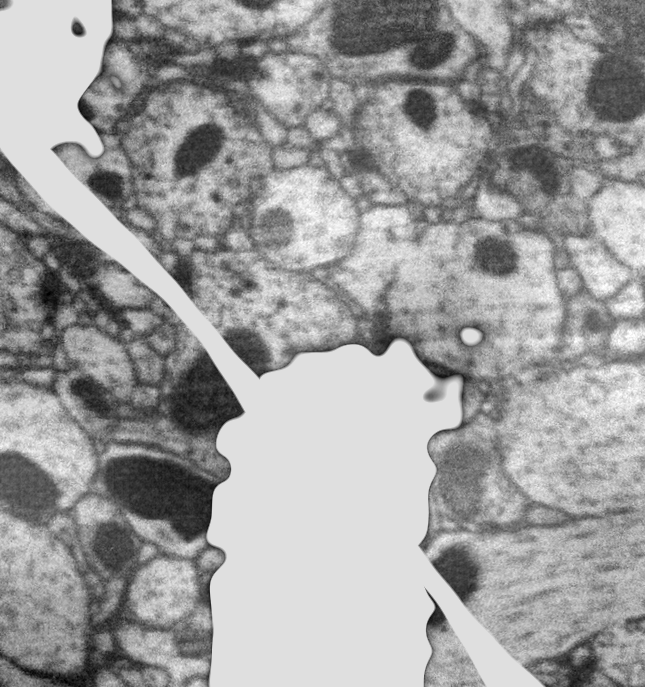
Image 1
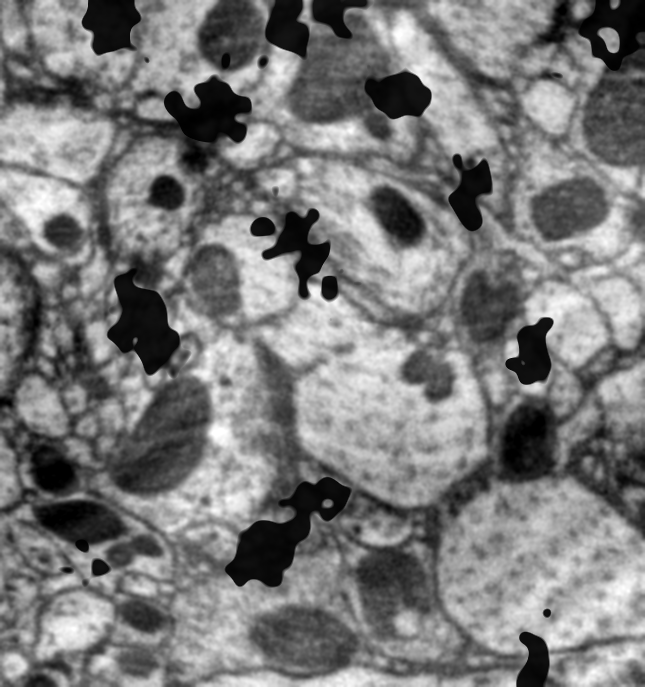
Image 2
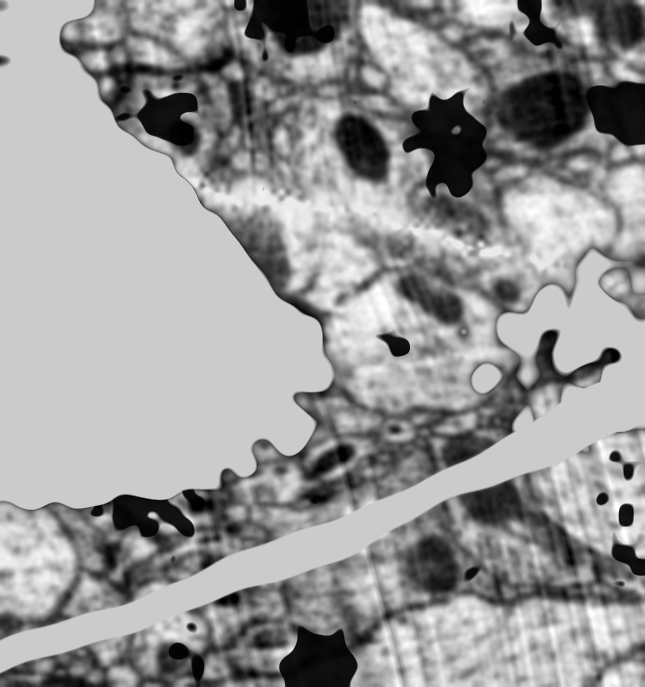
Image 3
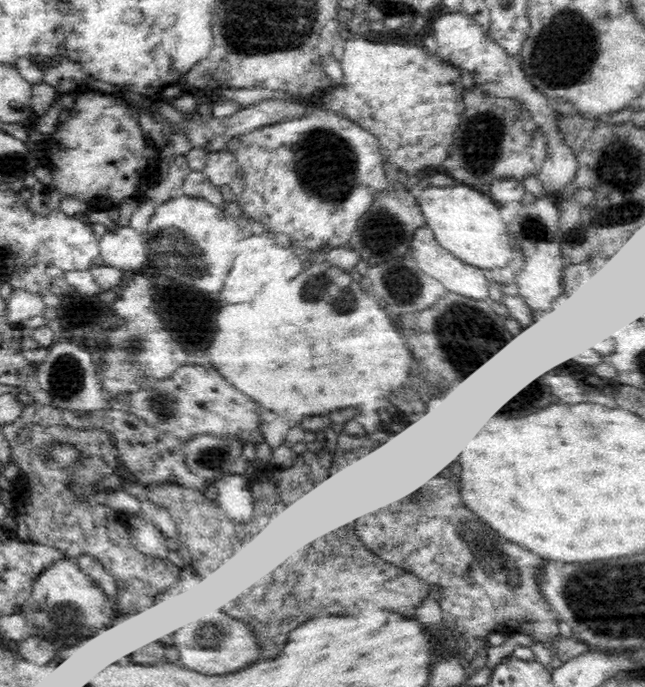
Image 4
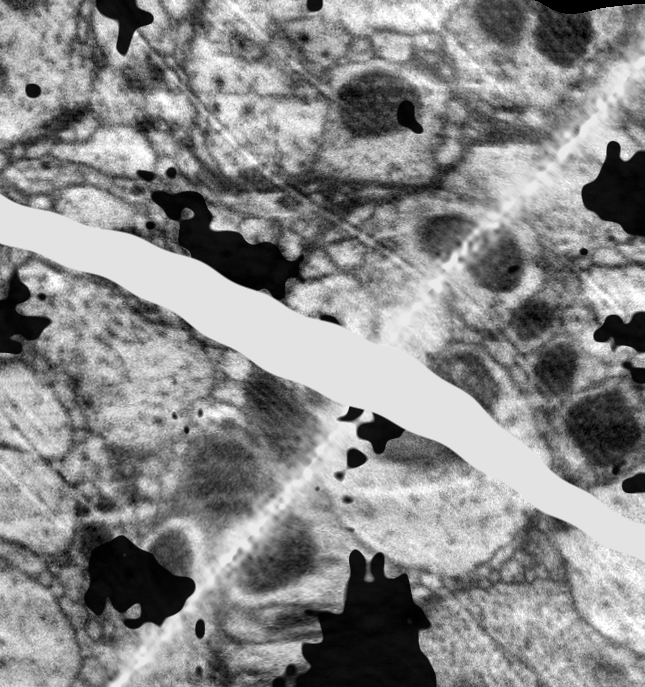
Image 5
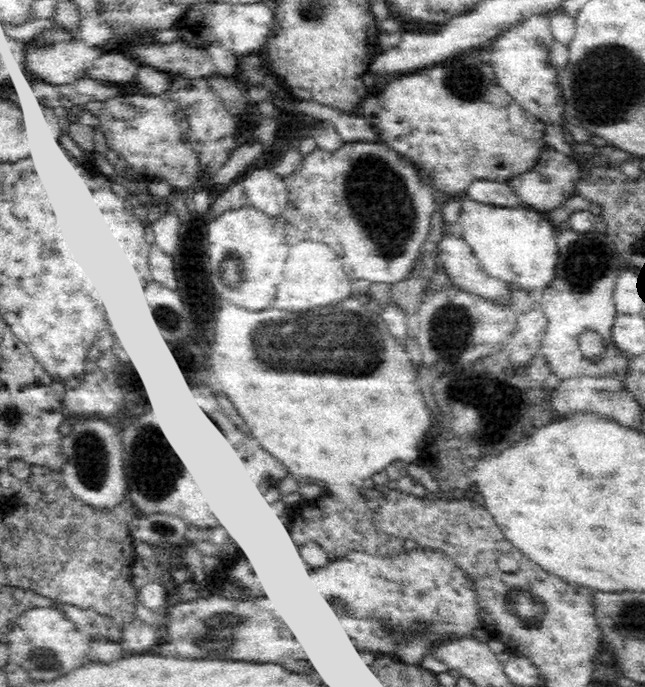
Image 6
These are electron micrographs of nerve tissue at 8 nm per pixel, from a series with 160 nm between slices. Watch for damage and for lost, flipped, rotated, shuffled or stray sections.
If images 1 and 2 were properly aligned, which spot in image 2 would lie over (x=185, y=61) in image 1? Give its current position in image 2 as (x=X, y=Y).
(x=152, y=121)

